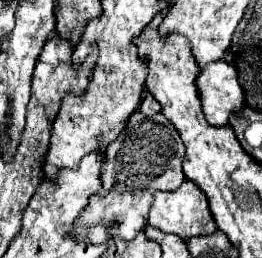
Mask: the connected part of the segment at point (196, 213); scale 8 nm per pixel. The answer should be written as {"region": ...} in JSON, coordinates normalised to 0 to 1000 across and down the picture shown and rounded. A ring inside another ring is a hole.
{"region":[[[710,698],[664,744],[603,744],[588,760],[588,791],[573,806],[565,868],[618,891],[618,899],[679,907],[695,930],[718,930],[718,922],[763,915],[763,907],[824,899],[824,868],[817,868],[817,845],[809,845],[809,822],[794,806],[794,775],[786,775],[779,744],[725,698]]]}

